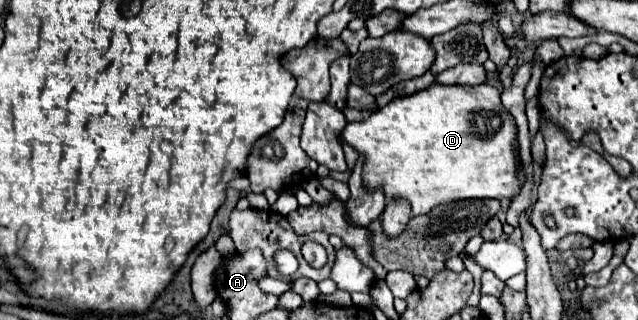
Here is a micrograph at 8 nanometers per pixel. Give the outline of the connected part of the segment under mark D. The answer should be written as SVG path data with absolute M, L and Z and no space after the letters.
M434 83L410 97L398 97L372 113L366 121L348 123L340 133L340 141L352 145L366 157L364 185L370 189L382 187L388 199L408 197L412 215L424 215L434 205L462 199L512 199L526 183L516 121L502 105L500 91L488 83L476 87L444 87Z

